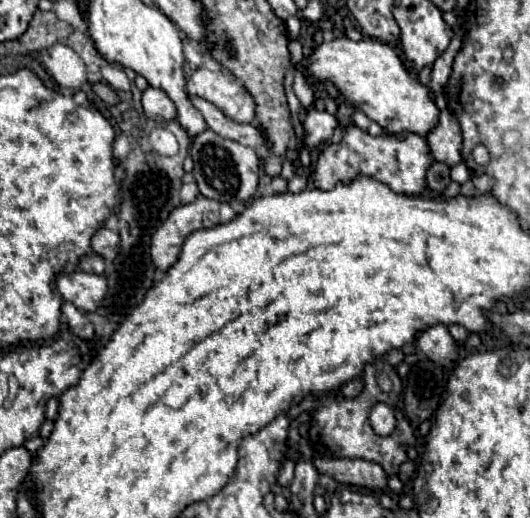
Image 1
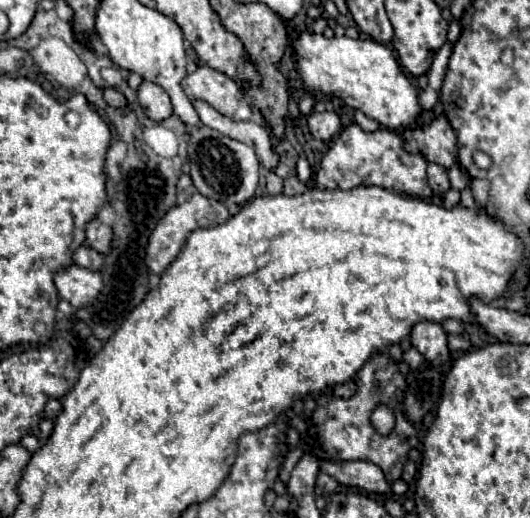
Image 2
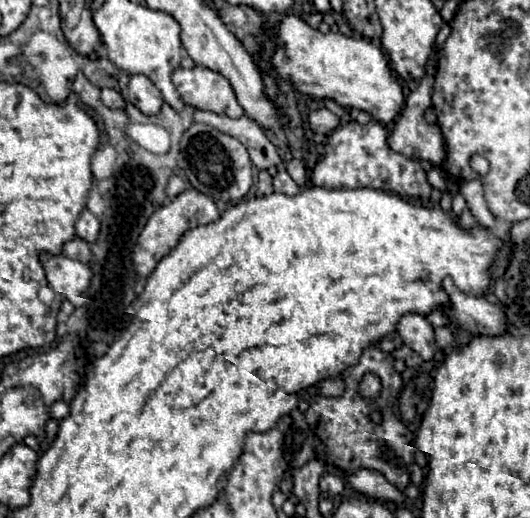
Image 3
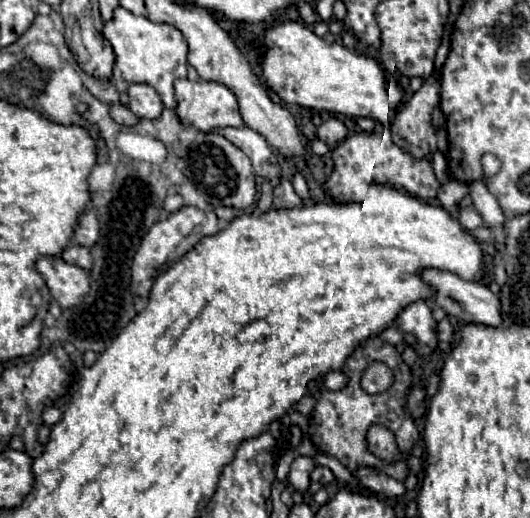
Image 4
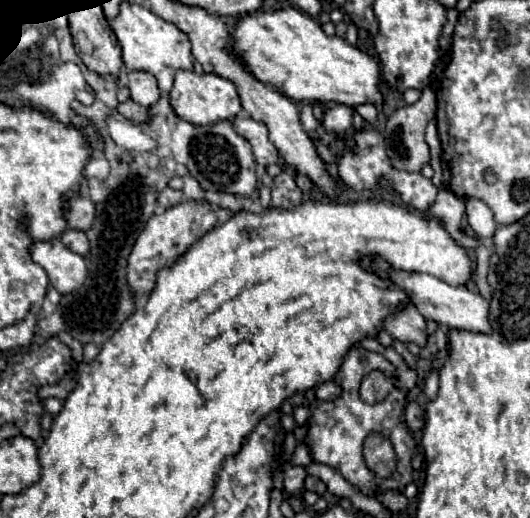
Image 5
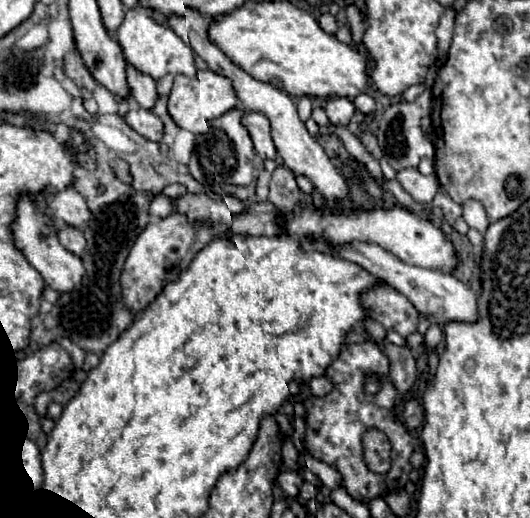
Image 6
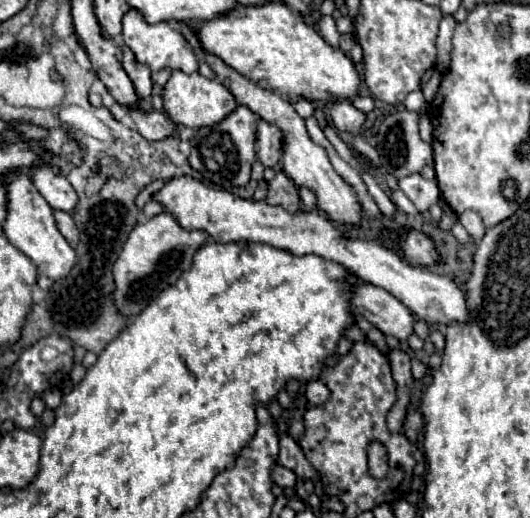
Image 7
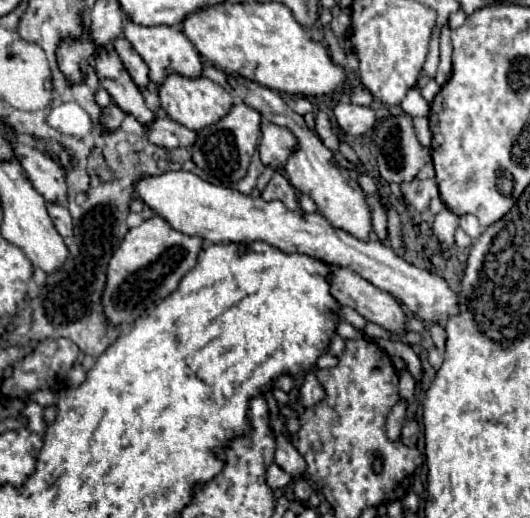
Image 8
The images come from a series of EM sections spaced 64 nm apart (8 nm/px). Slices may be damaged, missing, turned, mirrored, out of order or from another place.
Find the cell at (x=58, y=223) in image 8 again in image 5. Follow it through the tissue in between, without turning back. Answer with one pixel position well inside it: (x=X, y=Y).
(x=74, y=239)

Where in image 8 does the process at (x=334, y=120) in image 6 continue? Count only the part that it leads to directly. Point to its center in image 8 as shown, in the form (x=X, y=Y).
(x=356, y=120)

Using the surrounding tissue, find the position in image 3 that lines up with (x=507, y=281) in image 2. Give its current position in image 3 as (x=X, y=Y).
(x=501, y=279)

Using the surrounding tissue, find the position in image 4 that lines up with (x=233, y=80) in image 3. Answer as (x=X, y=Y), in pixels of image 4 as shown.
(x=237, y=91)

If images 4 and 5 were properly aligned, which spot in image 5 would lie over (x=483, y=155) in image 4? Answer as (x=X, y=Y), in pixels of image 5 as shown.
(x=481, y=164)

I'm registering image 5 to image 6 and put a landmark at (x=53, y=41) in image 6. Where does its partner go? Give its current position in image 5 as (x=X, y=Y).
(x=52, y=35)

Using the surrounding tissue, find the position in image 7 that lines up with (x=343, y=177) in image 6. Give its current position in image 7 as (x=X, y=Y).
(x=344, y=183)

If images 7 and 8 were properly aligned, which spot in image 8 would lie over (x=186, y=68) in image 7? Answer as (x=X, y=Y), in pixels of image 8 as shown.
(x=186, y=68)

